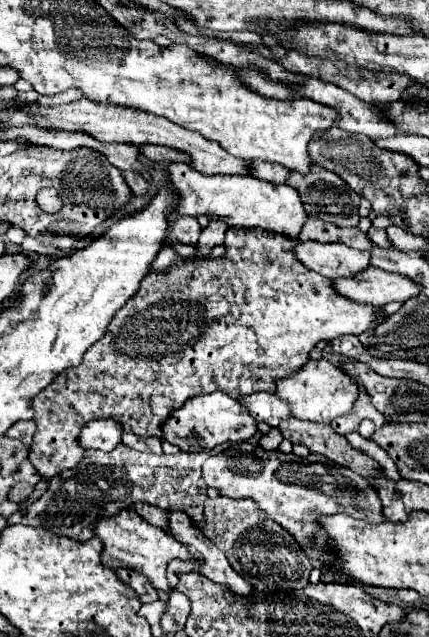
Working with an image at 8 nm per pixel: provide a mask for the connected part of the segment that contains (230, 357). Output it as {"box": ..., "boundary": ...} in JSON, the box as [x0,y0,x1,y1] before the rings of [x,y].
{"box":[31,226,375,478],"boundary":[[[233,226],[229,228],[229,238],[225,238],[225,256],[221,258],[187,258],[183,260],[179,266],[171,266],[167,270],[161,272],[149,272],[147,278],[141,282],[141,288],[137,290],[135,296],[131,296],[125,306],[121,310],[115,312],[113,320],[107,326],[107,332],[101,340],[97,340],[91,350],[87,350],[83,354],[83,362],[75,368],[67,368],[63,370],[63,374],[59,374],[55,378],[55,382],[51,382],[51,386],[47,386],[39,396],[35,396],[33,402],[33,410],[35,410],[35,422],[37,422],[37,432],[33,436],[33,446],[31,446],[31,464],[35,466],[35,470],[43,476],[43,478],[53,478],[59,472],[73,468],[79,464],[79,460],[83,458],[83,448],[79,446],[79,432],[81,428],[97,418],[117,418],[123,422],[125,430],[131,430],[139,436],[159,436],[159,426],[163,424],[163,418],[167,418],[167,414],[171,414],[171,410],[177,410],[179,406],[183,406],[183,402],[187,398],[199,396],[199,394],[211,394],[215,390],[231,394],[231,398],[239,400],[243,394],[253,394],[253,392],[273,392],[275,378],[283,378],[287,374],[293,374],[299,366],[303,366],[305,358],[309,356],[309,350],[319,342],[319,340],[333,340],[337,336],[343,334],[361,334],[365,330],[369,330],[371,322],[373,322],[373,312],[375,306],[367,306],[367,304],[357,304],[351,302],[343,296],[339,296],[333,288],[329,278],[323,278],[319,274],[315,274],[313,270],[307,270],[293,254],[291,254],[291,246],[293,242],[289,238],[283,238],[283,234],[271,234],[269,230],[259,230],[259,228],[239,228]]]}

